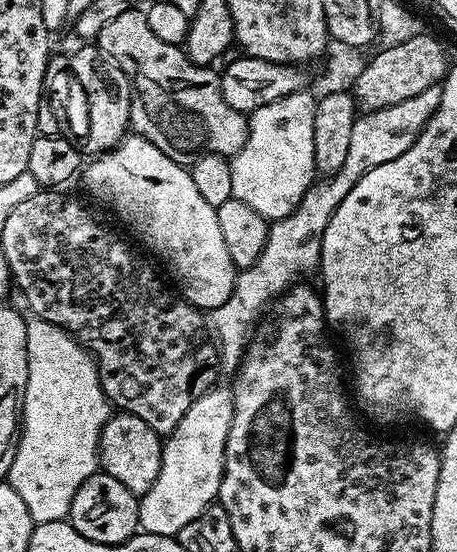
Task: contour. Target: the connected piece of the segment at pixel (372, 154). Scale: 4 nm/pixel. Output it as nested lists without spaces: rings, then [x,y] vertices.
[[[435,86],[416,94],[416,98],[404,98],[404,102],[396,102],[396,106],[377,108],[362,114],[366,116],[359,115],[355,119],[344,166],[340,166],[334,177],[315,183],[287,216],[275,219],[276,222],[270,224],[268,242],[260,258],[256,258],[251,268],[241,269],[235,275],[234,289],[228,302],[213,309],[212,320],[214,316],[220,331],[234,332],[245,324],[253,325],[263,315],[262,307],[269,300],[277,301],[305,272],[310,272],[313,268],[315,271],[319,267],[322,258],[322,235],[328,226],[328,218],[336,210],[336,206],[344,202],[344,194],[348,194],[348,190],[352,190],[352,186],[356,186],[356,182],[360,182],[360,178],[364,178],[368,170],[384,166],[384,162],[392,162],[392,158],[400,158],[404,150],[414,145],[416,138],[440,106],[441,93],[441,87]]]

